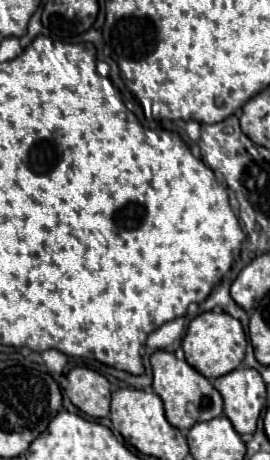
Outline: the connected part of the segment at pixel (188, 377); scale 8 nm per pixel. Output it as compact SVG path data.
M156 351L150 357L150 365L154 371L152 387L164 403L166 419L170 425L186 431L198 421L210 421L210 419L222 415L222 395L216 391L216 387L210 383L210 379L200 375L184 359L178 359L170 351Z

